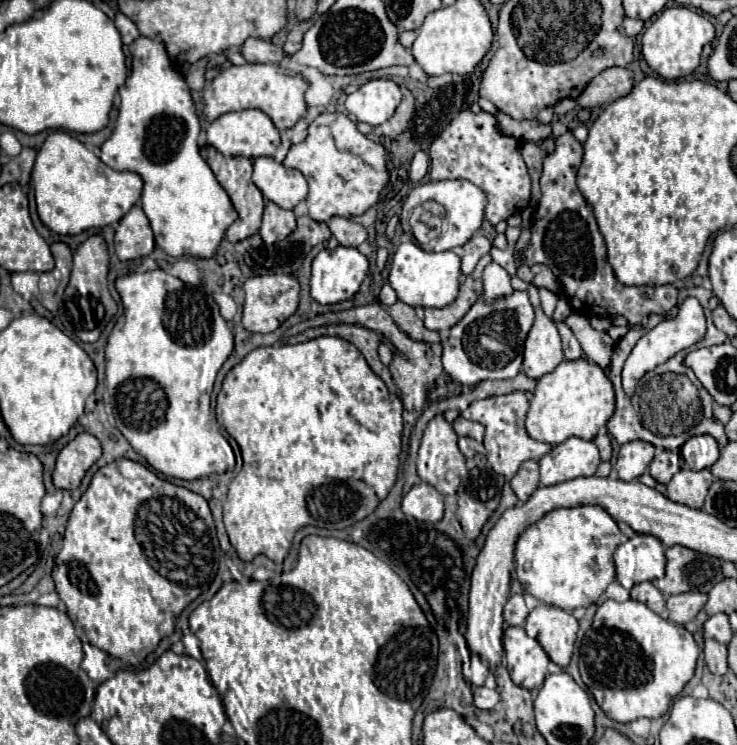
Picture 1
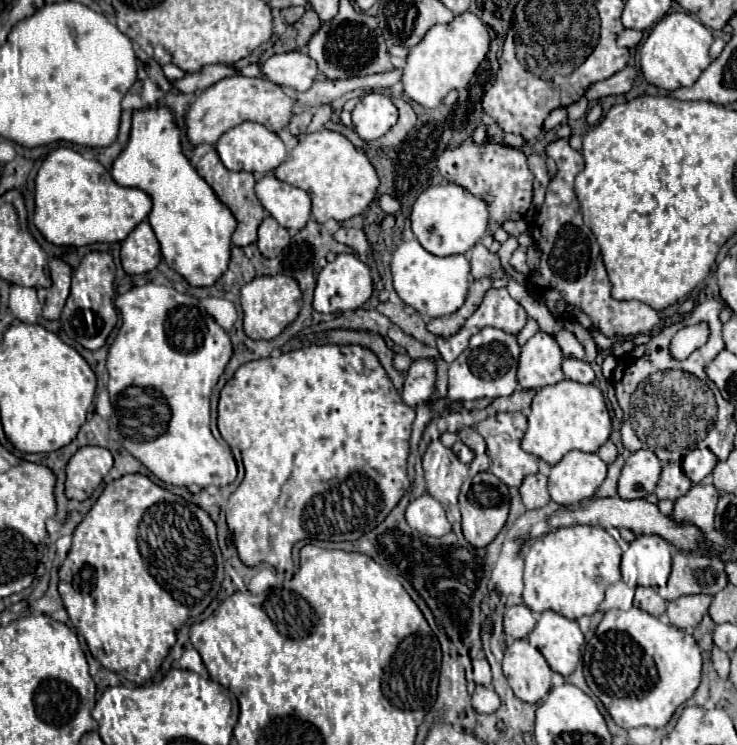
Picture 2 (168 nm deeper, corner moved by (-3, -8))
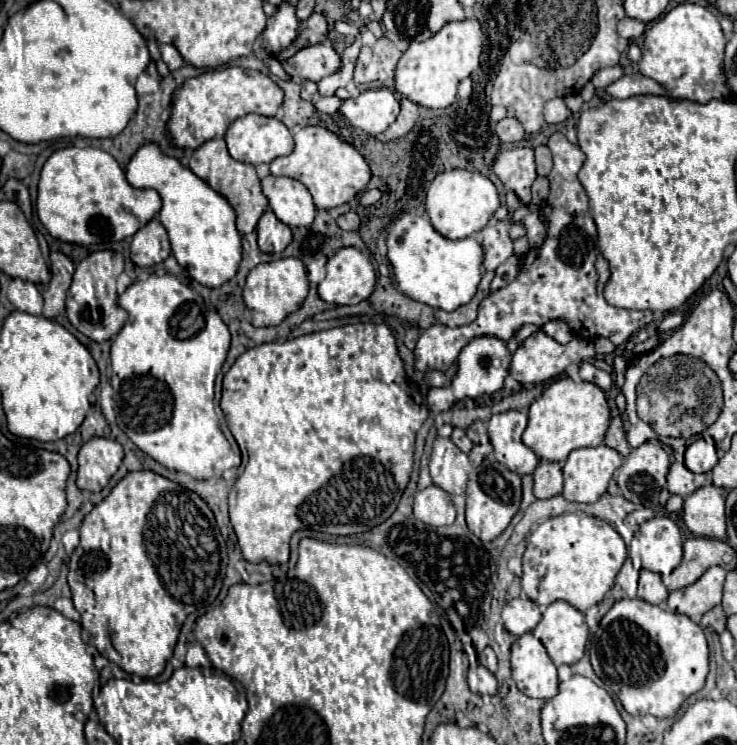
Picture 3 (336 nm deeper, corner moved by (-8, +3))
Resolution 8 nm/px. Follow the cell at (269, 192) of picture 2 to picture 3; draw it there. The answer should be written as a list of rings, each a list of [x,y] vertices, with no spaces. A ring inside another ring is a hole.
[[[267,176],[261,184],[271,210],[283,224],[289,228],[301,228],[313,222],[317,210],[309,190],[301,182],[283,176]]]

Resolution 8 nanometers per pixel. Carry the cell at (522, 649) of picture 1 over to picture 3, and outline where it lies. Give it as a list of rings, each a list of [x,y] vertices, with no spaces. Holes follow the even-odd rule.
[[[523,634],[521,638],[515,640],[515,644],[511,646],[511,670],[513,670],[513,680],[517,684],[517,688],[529,696],[529,698],[541,698],[541,700],[549,700],[557,694],[557,668],[551,662],[551,658],[547,656],[545,646],[531,634]]]

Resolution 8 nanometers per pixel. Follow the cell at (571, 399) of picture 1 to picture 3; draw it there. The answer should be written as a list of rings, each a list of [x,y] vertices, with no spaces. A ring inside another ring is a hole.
[[[571,378],[555,380],[529,408],[529,424],[523,432],[523,444],[539,458],[549,462],[565,462],[571,450],[583,446],[599,446],[609,428],[609,406],[601,388],[589,382],[573,382]]]

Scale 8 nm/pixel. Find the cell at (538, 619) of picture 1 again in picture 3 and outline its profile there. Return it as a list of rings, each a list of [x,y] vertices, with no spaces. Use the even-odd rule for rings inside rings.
[[[559,600],[547,606],[533,634],[547,648],[547,654],[553,664],[561,666],[575,664],[577,660],[581,660],[589,630],[585,624],[585,614],[573,608],[569,602]]]

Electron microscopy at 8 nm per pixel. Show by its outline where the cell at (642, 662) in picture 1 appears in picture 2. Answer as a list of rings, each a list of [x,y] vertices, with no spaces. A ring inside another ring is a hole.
[[[632,607],[630,611],[610,609],[604,613],[602,623],[596,629],[594,639],[586,645],[584,651],[584,675],[592,693],[602,701],[610,717],[622,729],[632,729],[640,725],[664,727],[674,715],[676,707],[690,699],[700,685],[702,653],[694,637],[686,631],[676,629],[674,625],[664,625],[654,615]]]

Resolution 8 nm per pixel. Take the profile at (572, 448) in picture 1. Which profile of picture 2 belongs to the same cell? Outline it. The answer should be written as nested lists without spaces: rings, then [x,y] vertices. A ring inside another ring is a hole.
[[[570,451],[562,457],[560,463],[550,467],[548,491],[550,491],[552,501],[556,501],[558,505],[574,505],[584,499],[590,499],[604,479],[606,479],[606,463],[596,453]]]

